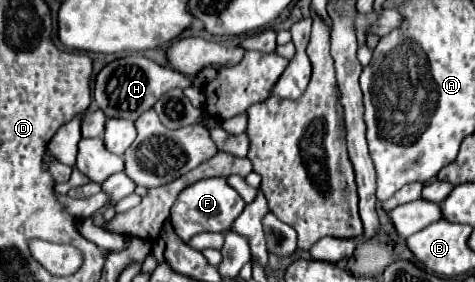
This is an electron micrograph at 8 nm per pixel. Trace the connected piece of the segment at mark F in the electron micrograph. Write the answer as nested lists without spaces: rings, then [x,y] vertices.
[[[212,177],[212,179],[202,179],[190,187],[186,187],[170,213],[170,221],[172,227],[176,231],[176,235],[188,243],[192,235],[202,233],[202,231],[214,231],[214,233],[224,233],[230,229],[230,225],[234,223],[234,219],[244,211],[244,199],[228,185],[228,181],[224,177]]]

